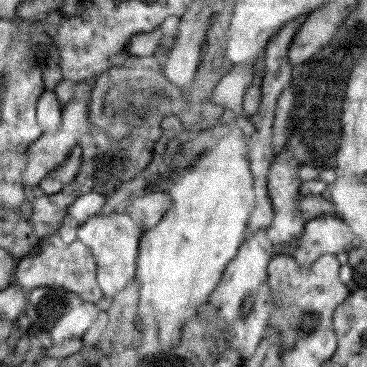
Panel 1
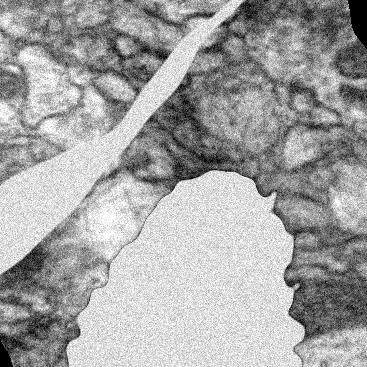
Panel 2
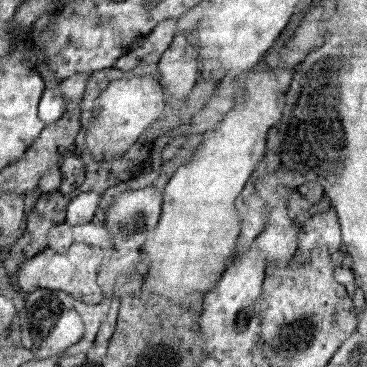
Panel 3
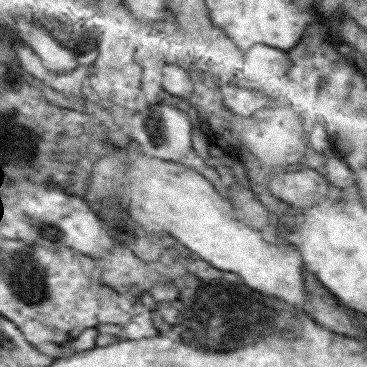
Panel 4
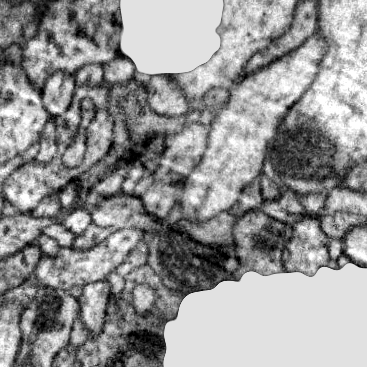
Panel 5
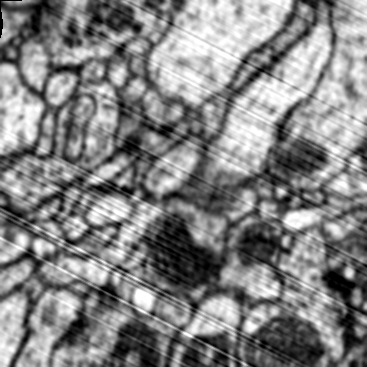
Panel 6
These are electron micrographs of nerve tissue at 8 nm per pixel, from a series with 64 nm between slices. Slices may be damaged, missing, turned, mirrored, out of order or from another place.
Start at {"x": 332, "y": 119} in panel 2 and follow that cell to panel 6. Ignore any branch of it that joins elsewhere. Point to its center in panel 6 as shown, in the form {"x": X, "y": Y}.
{"x": 140, "y": 46}

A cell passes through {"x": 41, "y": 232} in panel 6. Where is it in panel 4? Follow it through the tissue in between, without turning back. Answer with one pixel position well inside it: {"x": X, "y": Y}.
{"x": 151, "y": 81}

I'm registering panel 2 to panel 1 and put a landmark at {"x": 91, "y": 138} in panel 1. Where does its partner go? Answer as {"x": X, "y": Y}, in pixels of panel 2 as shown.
{"x": 202, "y": 91}

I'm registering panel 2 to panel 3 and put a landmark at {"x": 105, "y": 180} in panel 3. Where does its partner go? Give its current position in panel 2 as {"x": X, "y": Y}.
{"x": 166, "y": 117}

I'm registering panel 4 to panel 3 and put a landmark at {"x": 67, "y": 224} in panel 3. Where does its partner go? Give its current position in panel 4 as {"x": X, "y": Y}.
{"x": 163, "y": 65}

